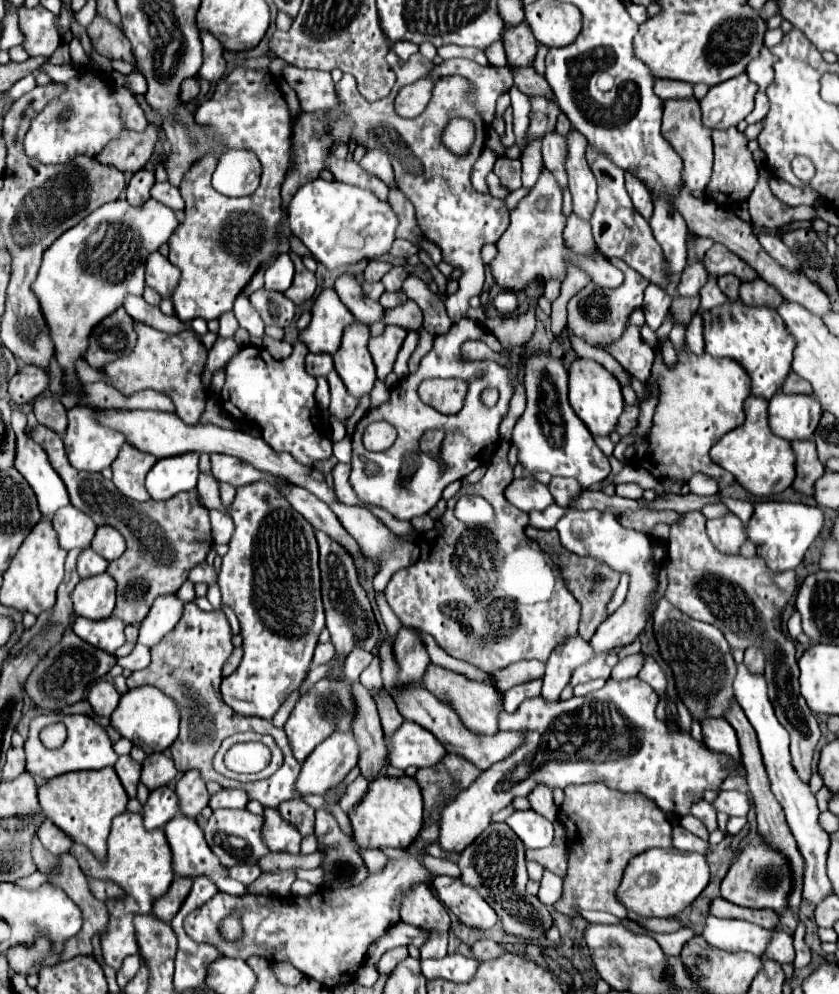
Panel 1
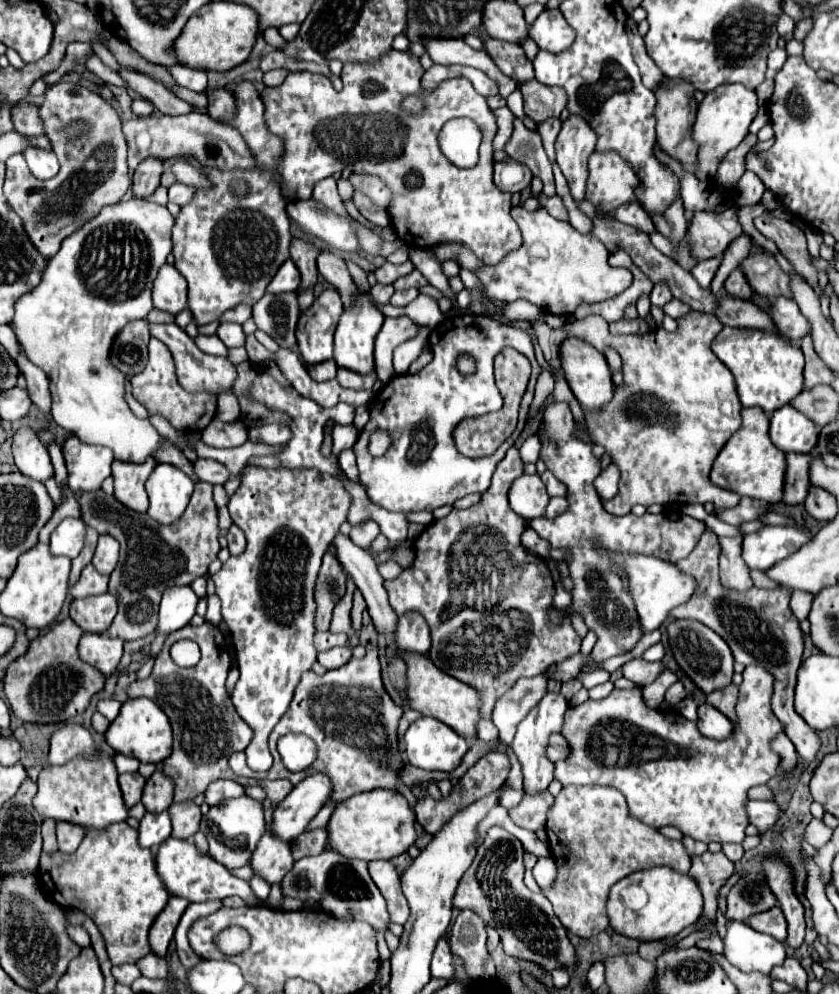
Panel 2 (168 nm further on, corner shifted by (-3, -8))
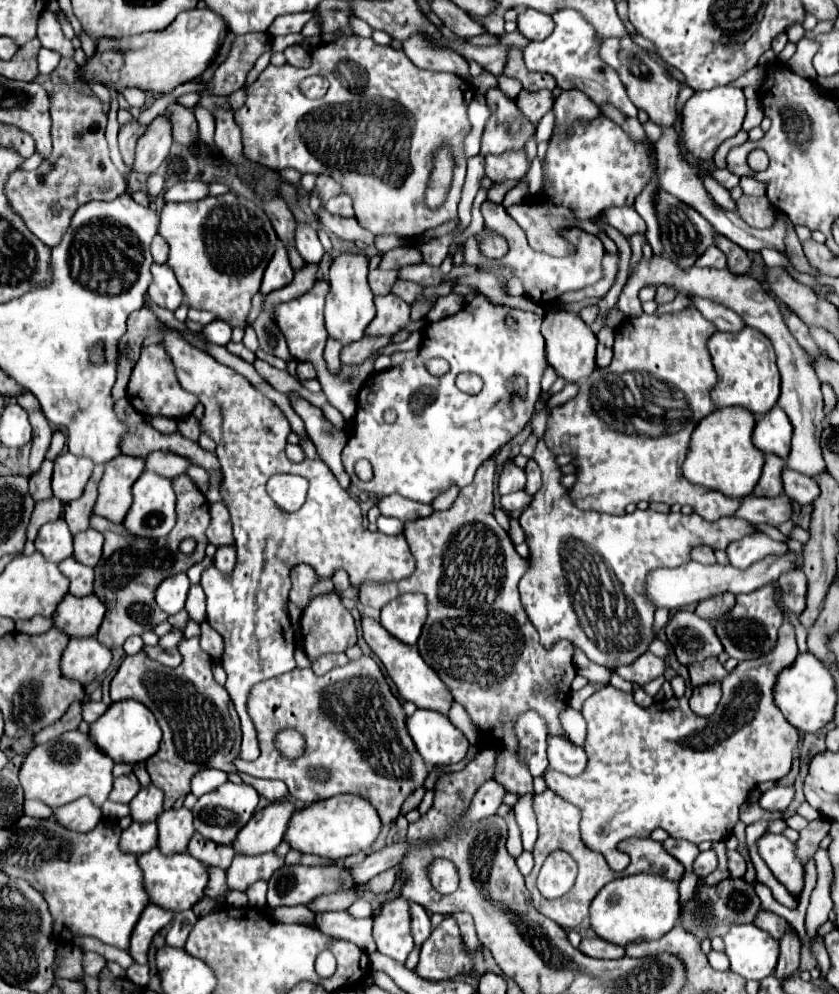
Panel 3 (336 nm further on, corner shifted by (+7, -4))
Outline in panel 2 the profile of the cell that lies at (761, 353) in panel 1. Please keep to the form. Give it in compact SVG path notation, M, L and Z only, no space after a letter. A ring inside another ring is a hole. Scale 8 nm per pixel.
M725 326L715 336L711 350L733 372L737 392L745 408L759 406L765 410L765 414L773 414L777 408L789 404L803 390L805 358L801 348L771 330Z

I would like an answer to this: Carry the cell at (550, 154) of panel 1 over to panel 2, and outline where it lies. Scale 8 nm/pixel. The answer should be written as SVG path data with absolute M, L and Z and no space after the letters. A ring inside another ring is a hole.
M551 118L543 124L539 124L537 128L539 128L539 134L543 138L543 146L545 146L545 152L547 152L549 160L555 162L555 140L557 140L557 134L561 130L561 122L557 118Z

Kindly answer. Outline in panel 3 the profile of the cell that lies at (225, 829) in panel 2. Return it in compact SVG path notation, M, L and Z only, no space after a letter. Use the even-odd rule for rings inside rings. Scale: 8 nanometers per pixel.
M225 782L223 786L219 786L217 790L203 794L197 804L193 806L193 818L195 818L195 828L199 834L203 834L205 838L219 842L219 844L231 844L235 834L249 822L249 818L253 816L255 808L259 802L259 794L253 790L253 786L249 784L233 784L233 782Z

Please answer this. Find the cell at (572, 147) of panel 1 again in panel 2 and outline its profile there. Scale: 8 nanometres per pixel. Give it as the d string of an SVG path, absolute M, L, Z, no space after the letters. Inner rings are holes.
M569 116L563 122L563 128L557 136L557 164L567 178L573 200L579 204L585 200L585 182L587 182L587 164L589 156L595 150L595 132L579 116Z

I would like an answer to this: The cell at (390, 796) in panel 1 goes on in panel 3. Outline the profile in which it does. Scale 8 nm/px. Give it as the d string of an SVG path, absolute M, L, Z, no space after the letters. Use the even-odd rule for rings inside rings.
M339 794L297 810L291 816L291 824L287 824L287 834L283 836L283 840L289 844L291 850L299 850L301 854L315 854L321 858L339 860L359 850L367 850L375 842L379 830L379 814L365 798L355 794Z

